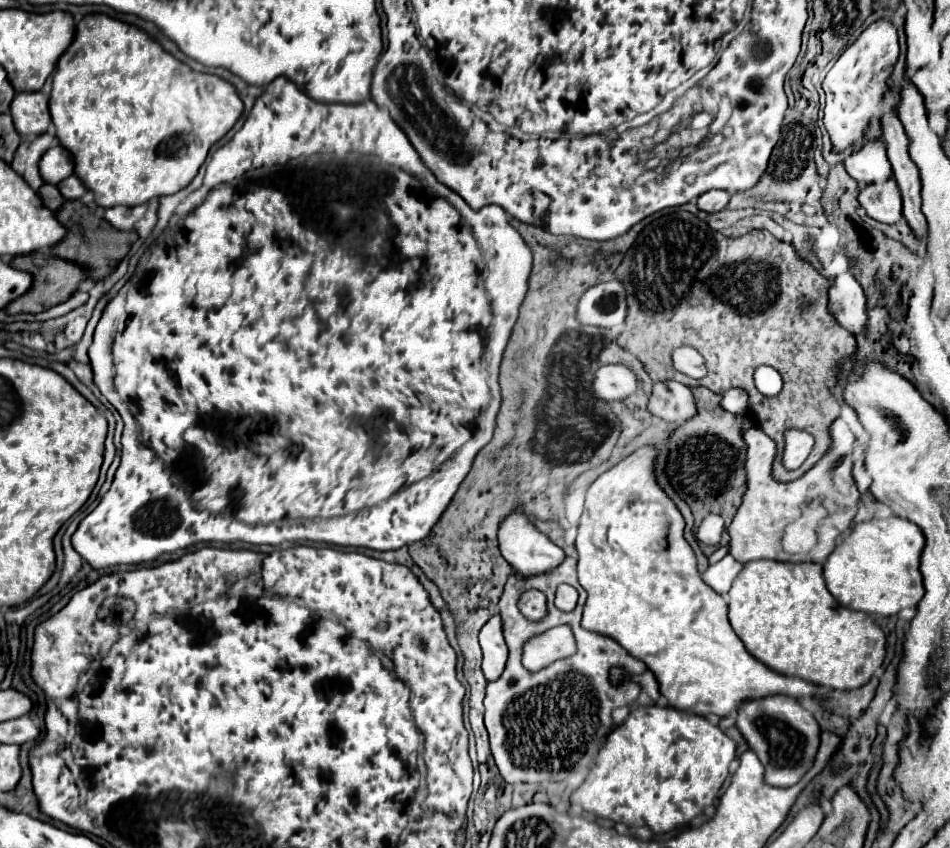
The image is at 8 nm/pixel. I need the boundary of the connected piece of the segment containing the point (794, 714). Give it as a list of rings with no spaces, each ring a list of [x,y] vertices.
[[[770,695],[766,699],[746,701],[738,707],[738,731],[748,747],[764,765],[764,781],[774,787],[790,787],[798,783],[814,765],[820,747],[820,725],[810,711],[796,699],[784,695]]]

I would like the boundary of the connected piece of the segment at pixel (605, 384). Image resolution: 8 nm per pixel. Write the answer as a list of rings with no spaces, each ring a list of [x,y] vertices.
[[[604,365],[592,381],[592,397],[598,401],[620,401],[630,397],[638,387],[638,379],[626,365]]]

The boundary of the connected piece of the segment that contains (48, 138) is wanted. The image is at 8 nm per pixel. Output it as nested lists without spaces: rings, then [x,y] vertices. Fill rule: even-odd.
[[[44,133],[44,135],[38,135],[38,137],[24,137],[22,143],[18,145],[16,153],[14,153],[14,159],[12,159],[12,169],[22,175],[26,179],[26,183],[38,191],[42,187],[42,177],[38,173],[38,161],[40,157],[44,155],[44,151],[52,145],[52,135]]]

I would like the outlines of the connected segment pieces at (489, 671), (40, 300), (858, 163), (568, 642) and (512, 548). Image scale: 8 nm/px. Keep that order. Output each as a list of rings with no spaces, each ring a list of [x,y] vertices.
[[[494,615],[480,631],[480,647],[484,653],[482,671],[488,681],[498,679],[504,671],[508,659],[508,647],[502,635],[502,621],[500,615]]]
[[[42,249],[42,251],[34,251],[28,255],[18,255],[14,259],[10,259],[10,265],[14,265],[14,269],[26,271],[32,275],[32,287],[30,291],[26,291],[26,295],[20,295],[16,301],[8,303],[4,307],[6,313],[16,315],[16,313],[42,313],[62,301],[66,301],[78,287],[80,281],[86,279],[86,271],[82,267],[74,267],[74,263],[66,263],[64,259],[58,259],[50,253],[50,249]]]
[[[880,139],[864,141],[856,151],[852,151],[844,159],[844,167],[860,185],[880,183],[892,175],[892,169],[886,157],[886,147]]]
[[[558,625],[550,631],[544,631],[524,643],[522,665],[528,671],[540,671],[550,663],[574,655],[576,643],[570,625]]]
[[[520,507],[510,511],[510,515],[506,519],[502,519],[500,529],[498,529],[498,541],[500,541],[500,551],[502,551],[504,559],[514,567],[514,571],[522,573],[524,577],[546,573],[546,571],[554,569],[556,565],[560,565],[566,557],[558,545],[554,545],[542,531],[538,531],[534,527],[534,523],[528,519],[528,515],[524,515],[524,511]]]

